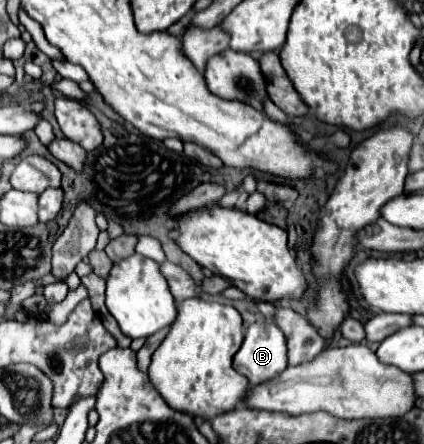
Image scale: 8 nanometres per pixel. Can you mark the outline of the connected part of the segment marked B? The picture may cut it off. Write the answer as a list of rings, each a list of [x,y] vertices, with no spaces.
[[[269,319],[251,323],[247,327],[241,349],[233,357],[233,367],[237,373],[245,375],[251,385],[263,383],[265,379],[271,379],[271,377],[277,377],[287,367],[287,347],[285,347],[285,337],[283,337],[281,329],[277,329],[277,325]]]

